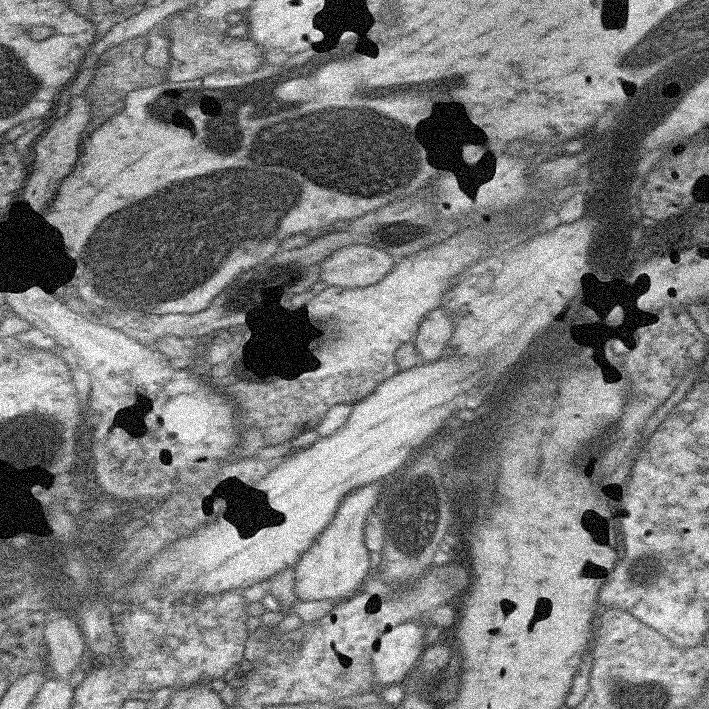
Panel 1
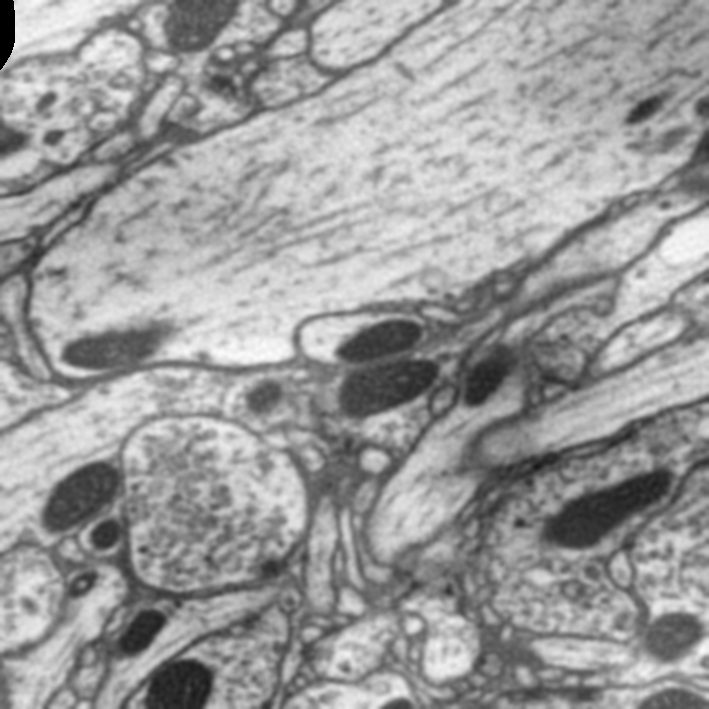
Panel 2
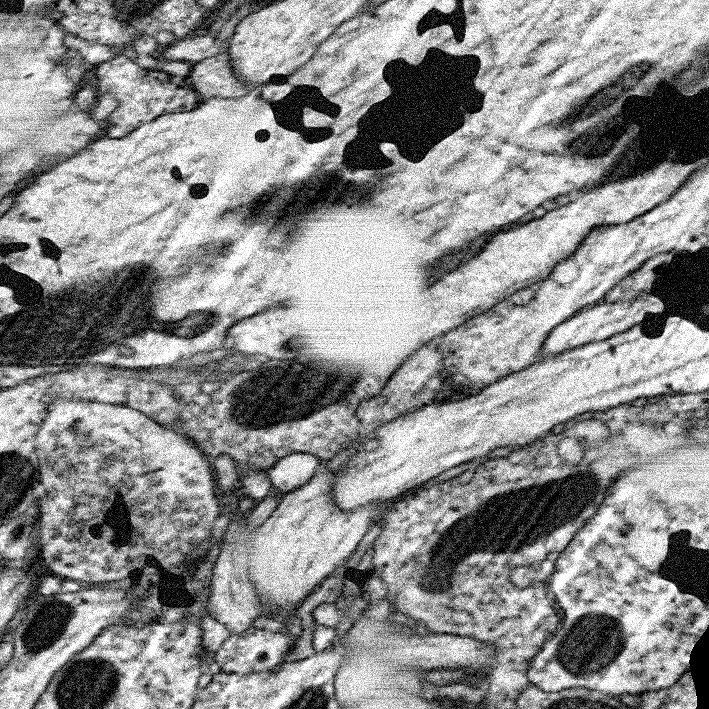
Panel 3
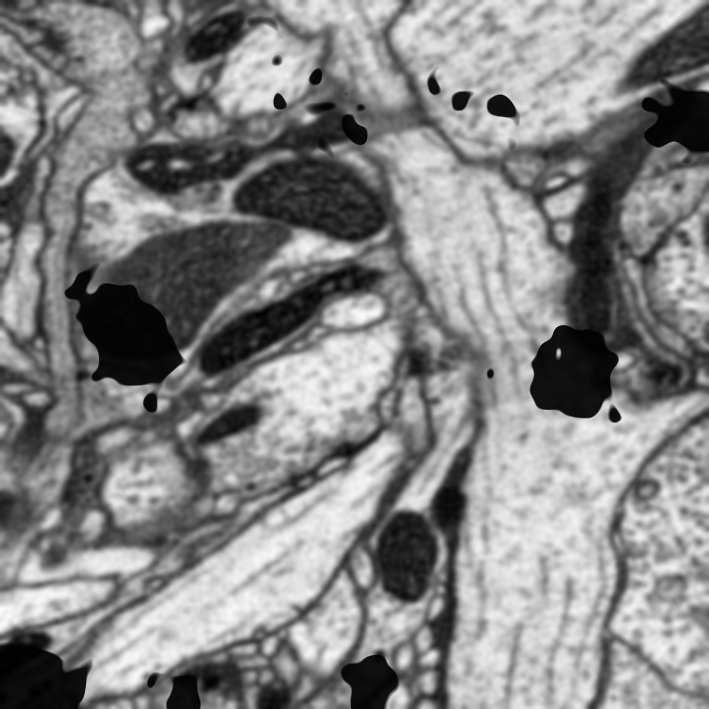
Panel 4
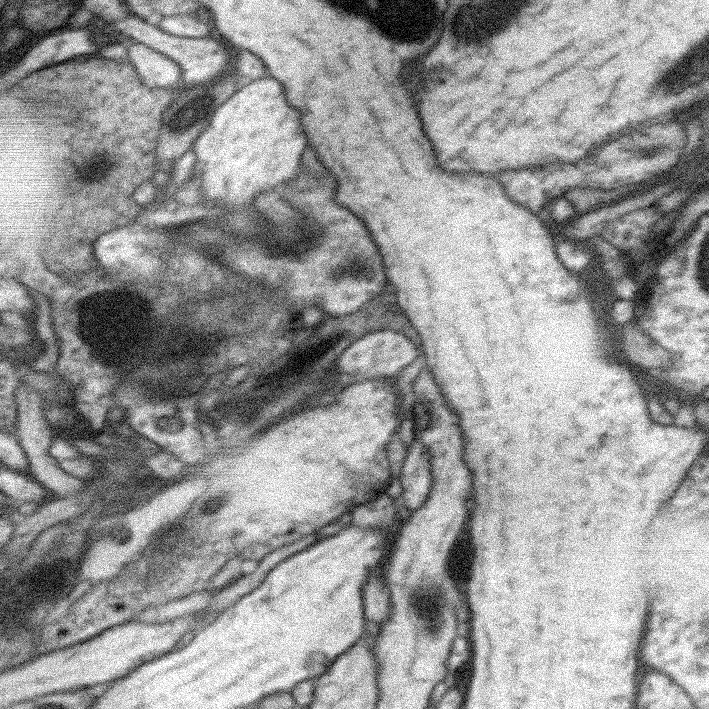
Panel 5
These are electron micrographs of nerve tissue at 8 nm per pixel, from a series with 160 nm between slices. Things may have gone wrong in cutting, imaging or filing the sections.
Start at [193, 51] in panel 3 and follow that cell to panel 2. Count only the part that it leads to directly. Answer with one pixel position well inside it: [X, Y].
[295, 41]

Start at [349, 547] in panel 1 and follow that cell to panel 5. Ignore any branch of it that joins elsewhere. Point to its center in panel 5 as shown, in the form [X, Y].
[341, 707]

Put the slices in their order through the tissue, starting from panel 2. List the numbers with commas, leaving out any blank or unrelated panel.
2, 3, 1, 4, 5

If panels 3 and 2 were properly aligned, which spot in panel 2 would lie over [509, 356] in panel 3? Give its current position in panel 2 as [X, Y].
[582, 352]

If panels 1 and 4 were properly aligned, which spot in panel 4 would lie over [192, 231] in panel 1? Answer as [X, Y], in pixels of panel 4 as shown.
[181, 284]

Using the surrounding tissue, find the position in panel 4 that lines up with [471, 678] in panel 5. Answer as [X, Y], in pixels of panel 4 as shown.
[439, 636]

